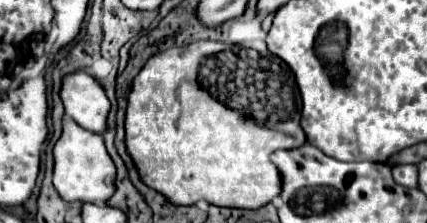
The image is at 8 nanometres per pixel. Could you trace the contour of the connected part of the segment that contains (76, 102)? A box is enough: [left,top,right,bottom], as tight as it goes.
[61,71,111,135]

